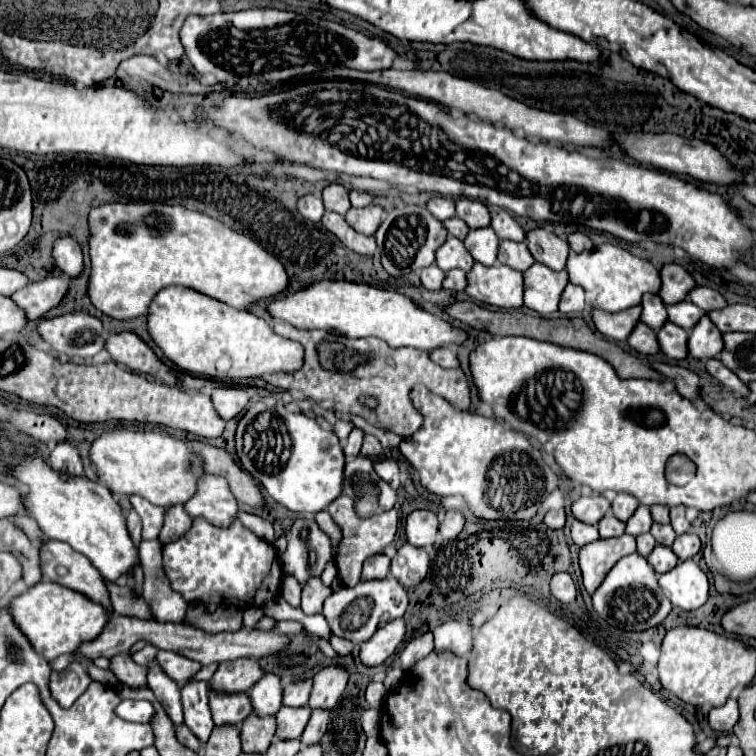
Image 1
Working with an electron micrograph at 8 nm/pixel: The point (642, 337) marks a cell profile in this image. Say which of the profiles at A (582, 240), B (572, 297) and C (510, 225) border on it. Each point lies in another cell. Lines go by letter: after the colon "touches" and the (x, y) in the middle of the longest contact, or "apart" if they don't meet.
A: apart
B: apart
C: apart

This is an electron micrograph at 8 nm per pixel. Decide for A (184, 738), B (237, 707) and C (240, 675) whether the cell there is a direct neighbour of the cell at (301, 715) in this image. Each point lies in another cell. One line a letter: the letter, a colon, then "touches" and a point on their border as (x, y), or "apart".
A: apart
B: apart
C: apart

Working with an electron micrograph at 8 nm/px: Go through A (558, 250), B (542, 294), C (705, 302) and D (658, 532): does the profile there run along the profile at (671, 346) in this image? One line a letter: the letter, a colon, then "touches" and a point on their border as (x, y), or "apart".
A: apart
B: apart
C: apart
D: apart

